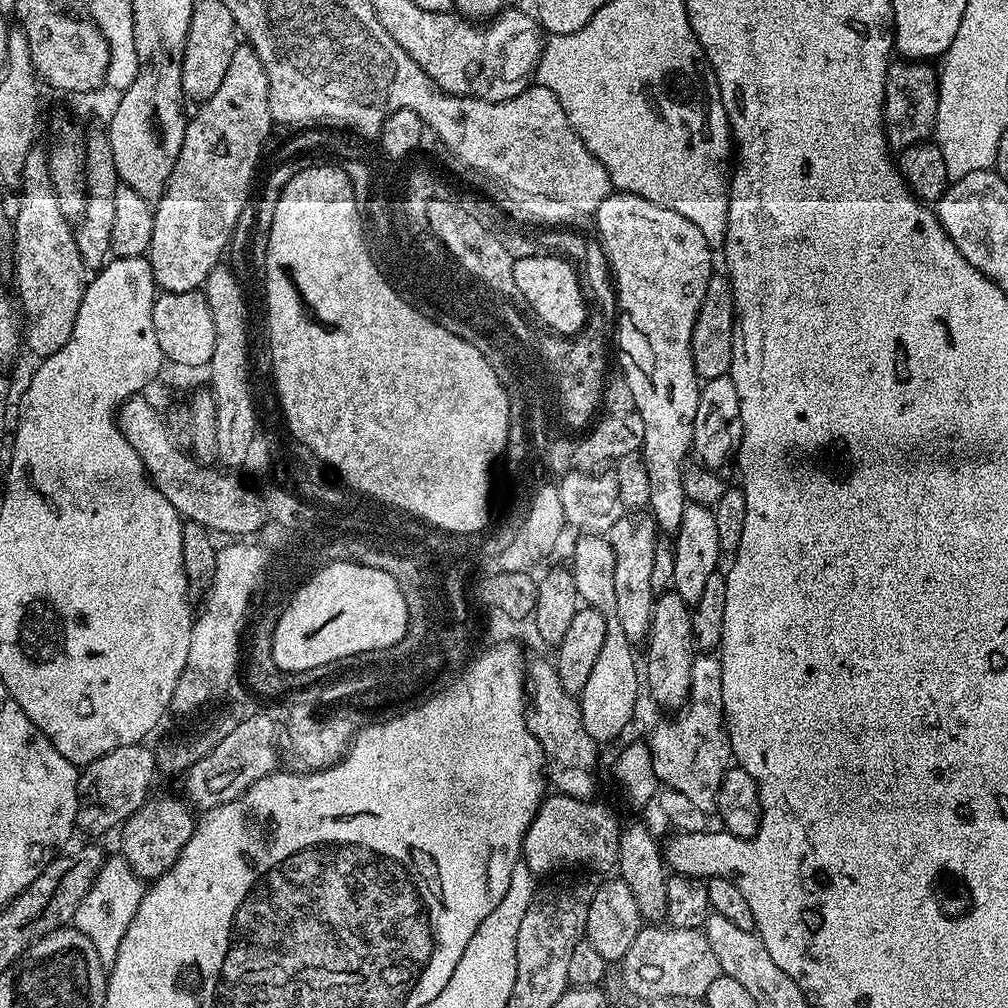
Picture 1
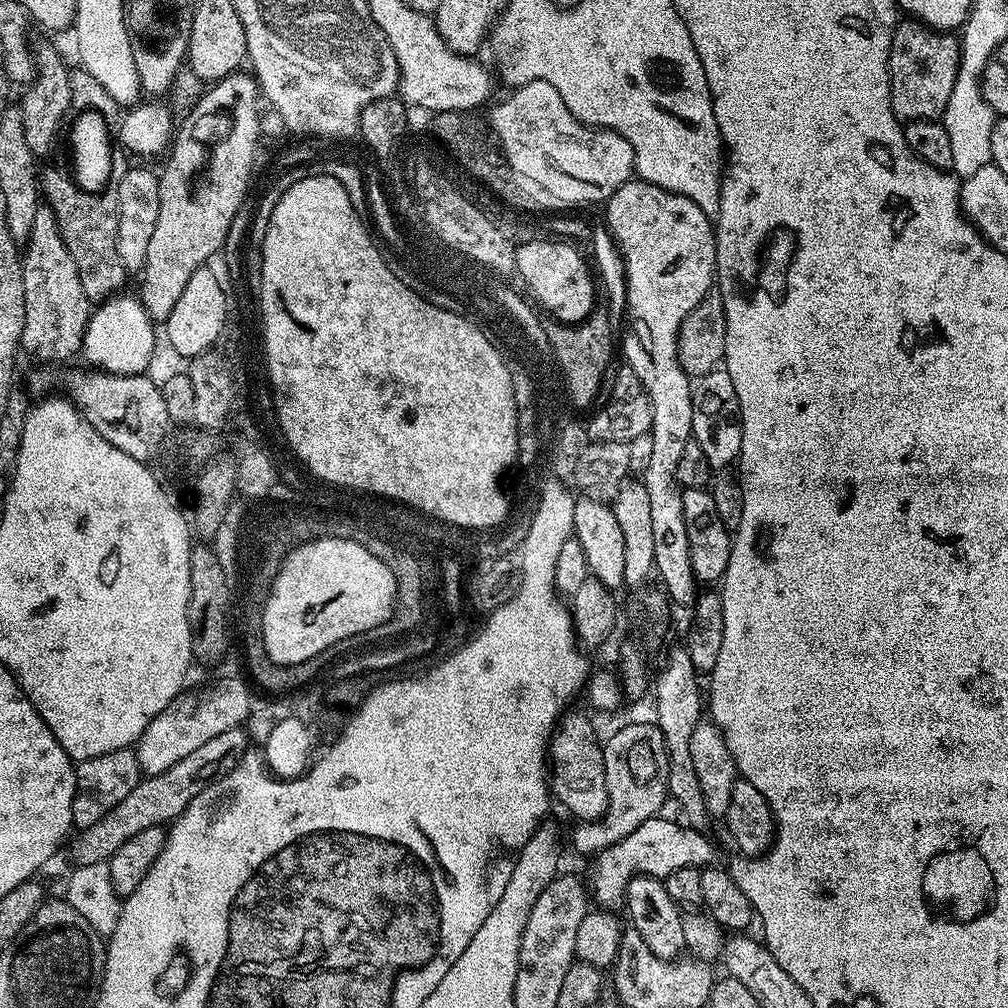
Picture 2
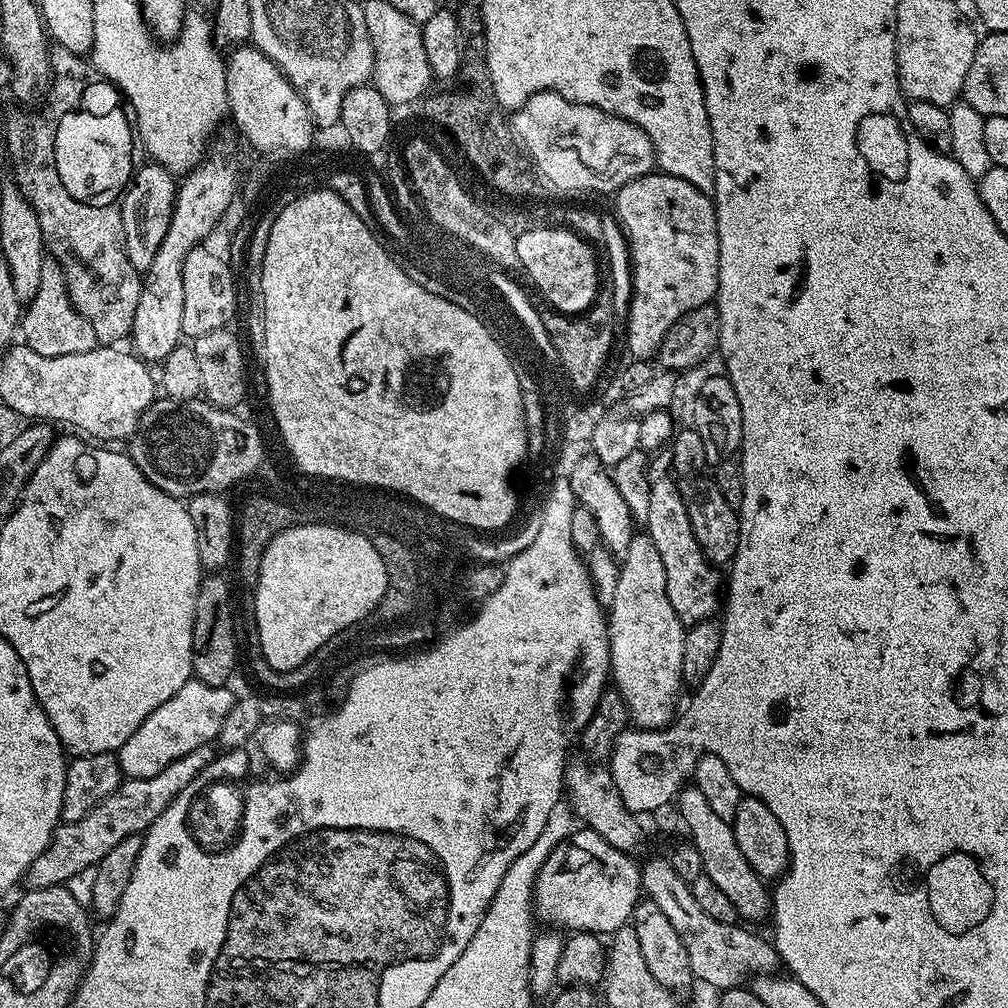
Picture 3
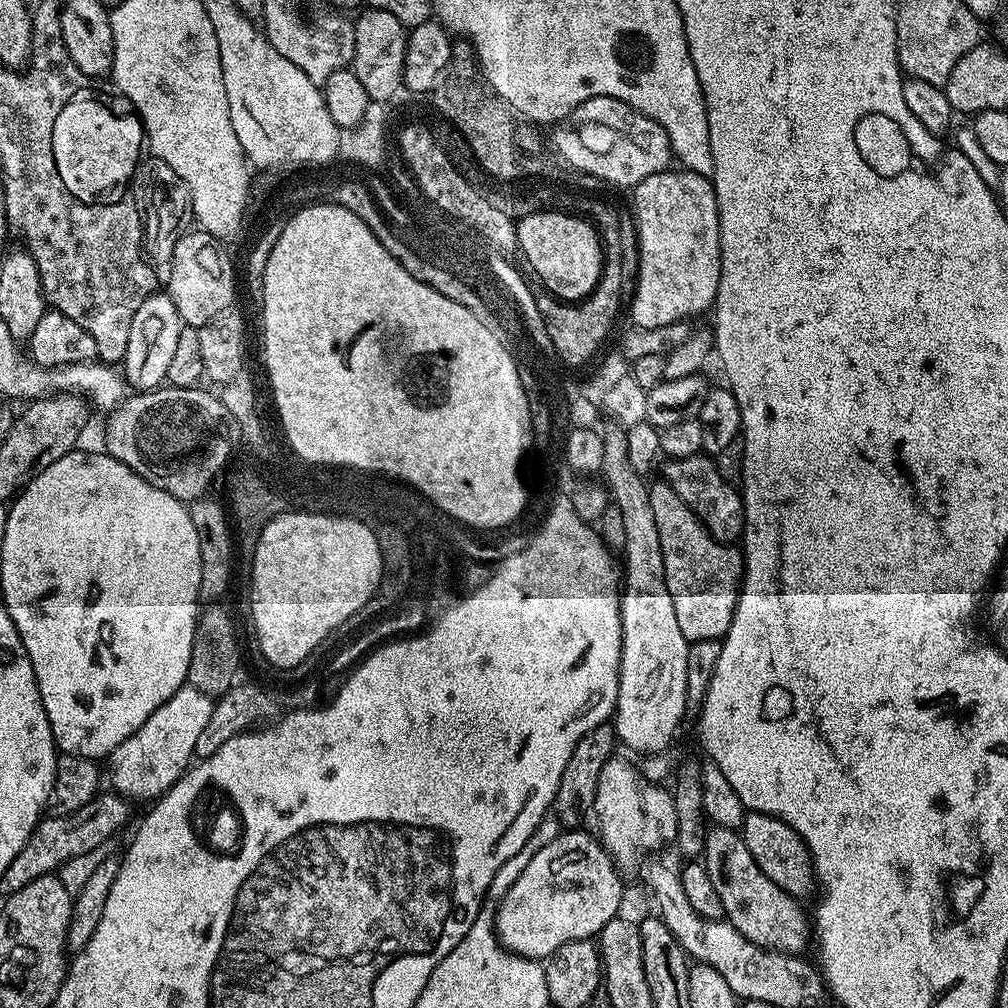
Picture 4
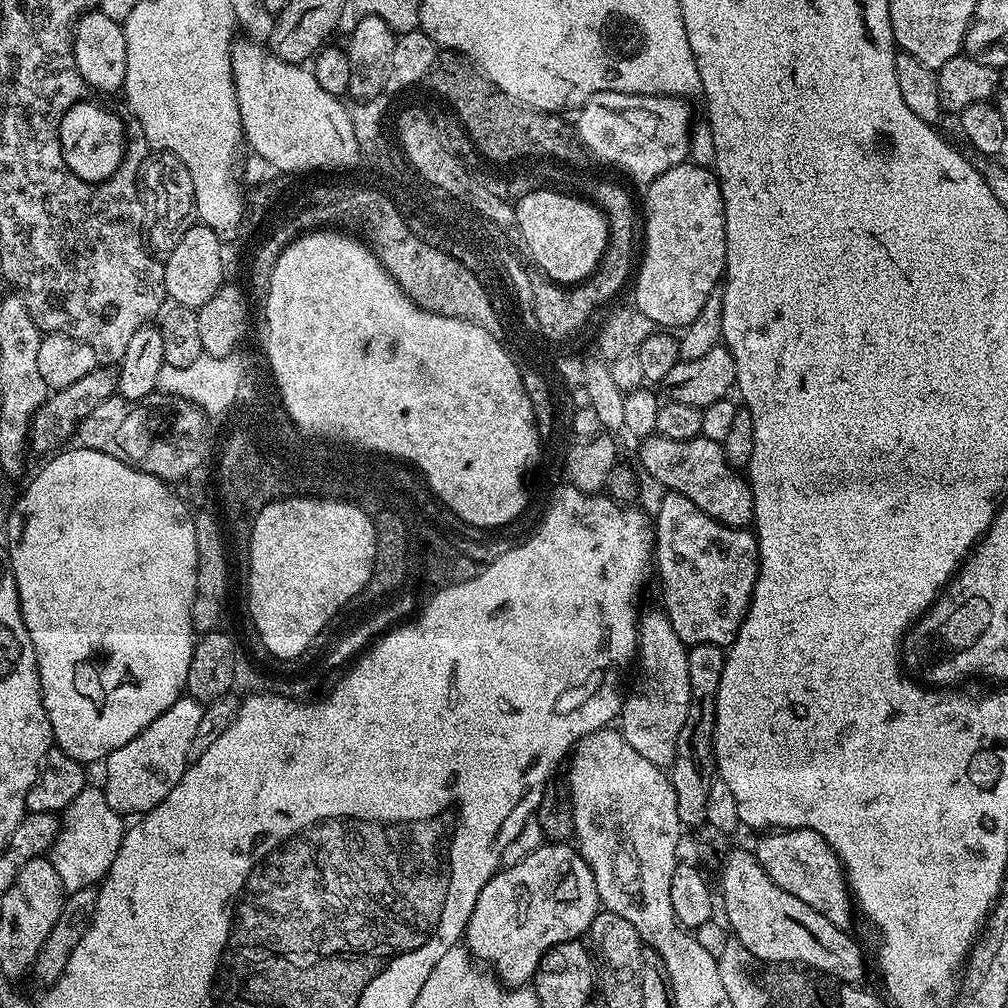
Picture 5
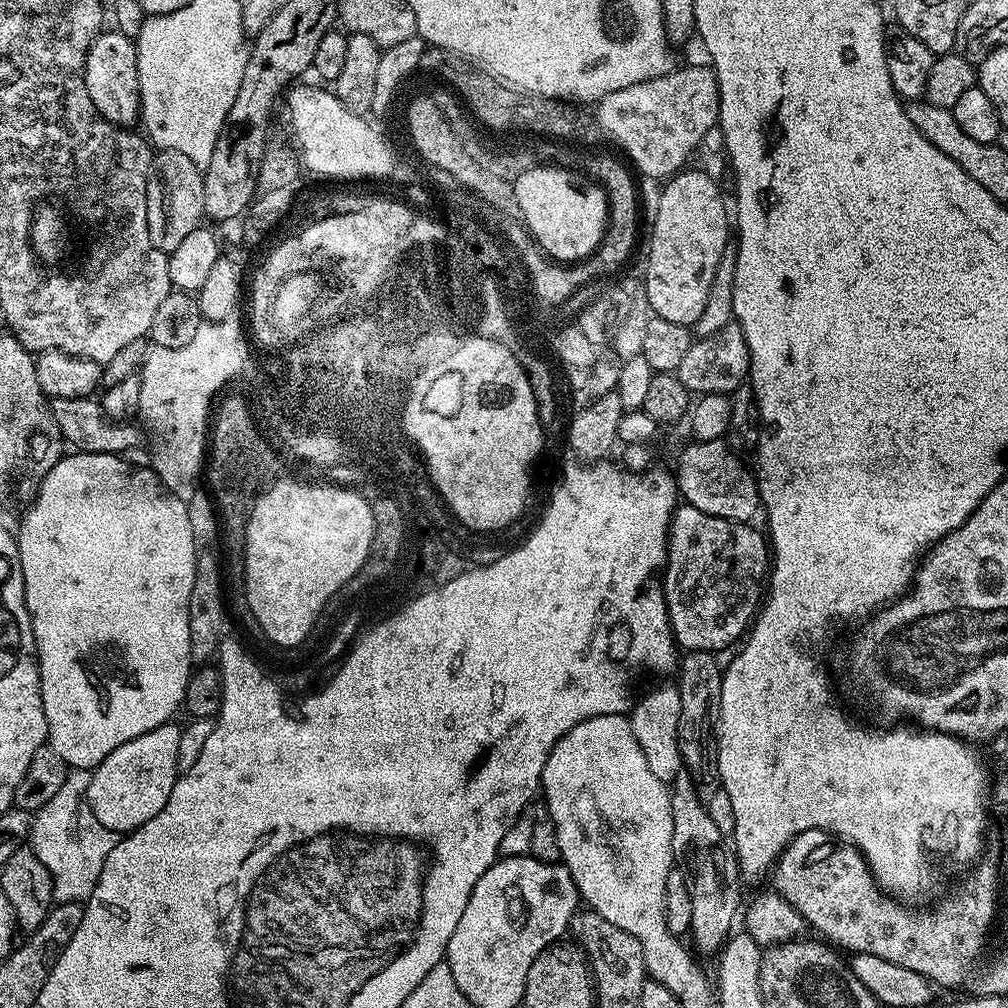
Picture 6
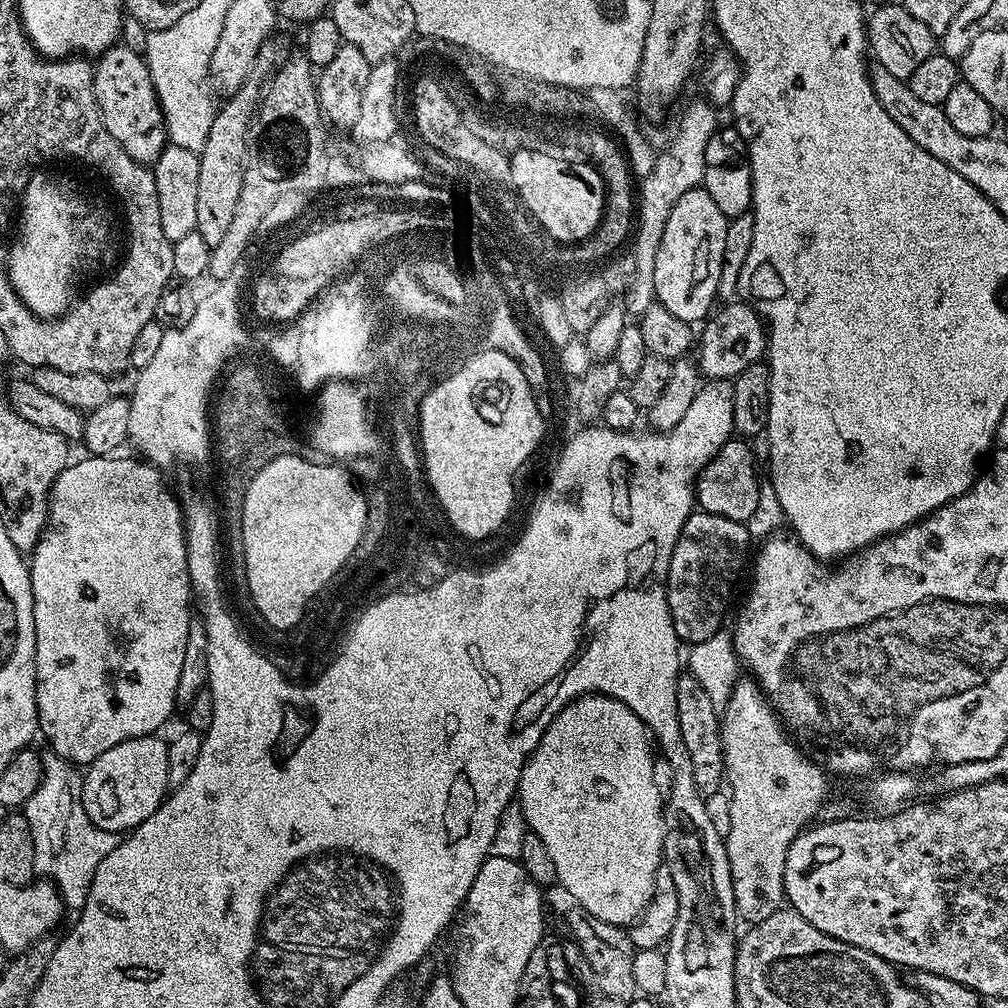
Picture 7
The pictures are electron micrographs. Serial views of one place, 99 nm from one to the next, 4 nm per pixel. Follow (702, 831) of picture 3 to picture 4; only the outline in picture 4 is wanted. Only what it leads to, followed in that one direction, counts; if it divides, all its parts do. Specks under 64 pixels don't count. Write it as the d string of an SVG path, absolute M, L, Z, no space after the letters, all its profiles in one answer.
M713 825L704 838L702 863L710 875L710 882L722 901L725 919L747 941L776 952L801 955L810 938L812 926L795 897L771 882L758 868L747 849L743 836L735 829Z

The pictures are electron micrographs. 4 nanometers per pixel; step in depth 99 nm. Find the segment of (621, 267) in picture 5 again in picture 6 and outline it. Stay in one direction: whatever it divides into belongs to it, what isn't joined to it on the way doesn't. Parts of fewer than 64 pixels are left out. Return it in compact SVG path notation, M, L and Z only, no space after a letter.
M615 155L608 160L604 157L594 158L589 161L589 164L594 170L595 177L601 182L606 198L609 199L608 223L604 229L604 236L599 246L586 259L579 262L557 262L541 251L528 253L526 263L535 269L537 291L540 296L544 296L544 301L562 300L572 288L583 289L591 280L600 280L603 276L614 275L631 258L632 251L636 248L636 239L640 236L640 196L636 193L637 177L633 169Z

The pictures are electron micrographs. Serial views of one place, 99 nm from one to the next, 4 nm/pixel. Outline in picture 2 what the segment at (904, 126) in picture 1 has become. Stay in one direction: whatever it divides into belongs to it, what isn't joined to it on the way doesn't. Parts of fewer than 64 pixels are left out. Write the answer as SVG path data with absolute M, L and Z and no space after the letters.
M901 19L896 25L896 33L892 35L888 69L892 87L892 109L900 121L943 117L960 69L959 39L947 32L927 28L919 20Z

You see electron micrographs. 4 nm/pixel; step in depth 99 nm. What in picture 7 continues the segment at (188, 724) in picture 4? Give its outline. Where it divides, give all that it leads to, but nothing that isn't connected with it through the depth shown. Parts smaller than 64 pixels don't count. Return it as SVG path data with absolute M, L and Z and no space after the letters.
M153 734L118 742L87 765L82 776L80 797L86 814L94 826L107 832L127 833L138 827L150 814L160 809L169 795L166 754L168 745L159 735Z

